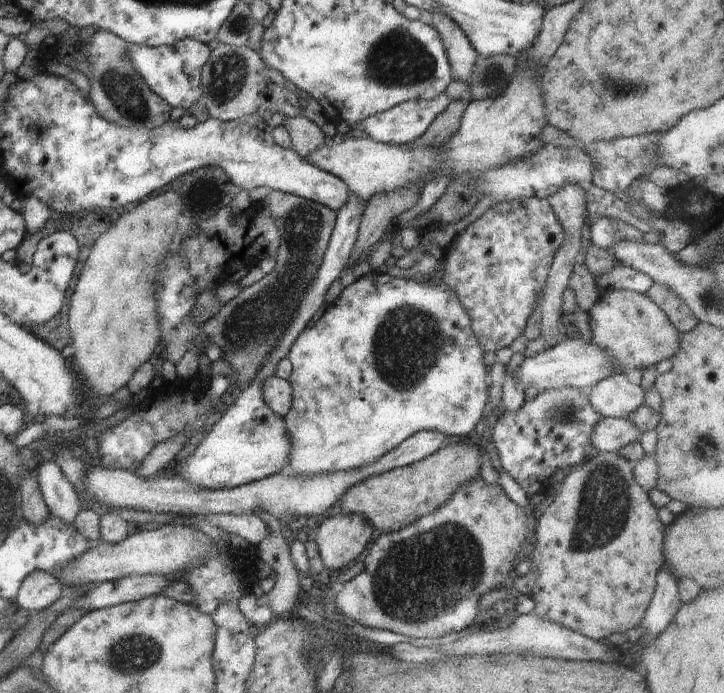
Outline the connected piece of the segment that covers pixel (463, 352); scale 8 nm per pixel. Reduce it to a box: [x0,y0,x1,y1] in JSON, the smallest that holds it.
[282,273,490,474]

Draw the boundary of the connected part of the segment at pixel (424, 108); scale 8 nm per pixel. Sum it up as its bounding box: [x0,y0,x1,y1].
[358,94,451,145]

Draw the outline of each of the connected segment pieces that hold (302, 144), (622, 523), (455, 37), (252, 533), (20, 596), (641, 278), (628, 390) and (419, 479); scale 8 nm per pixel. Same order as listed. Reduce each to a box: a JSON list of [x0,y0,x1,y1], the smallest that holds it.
[[282,116,326,159],[528,451,665,640],[432,13,478,82],[195,514,268,545],[15,570,62,613],[596,263,653,296],[590,373,645,418],[341,441,482,533]]

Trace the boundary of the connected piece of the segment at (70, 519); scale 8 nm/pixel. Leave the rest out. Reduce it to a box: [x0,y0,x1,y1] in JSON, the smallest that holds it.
[33,460,84,524]

